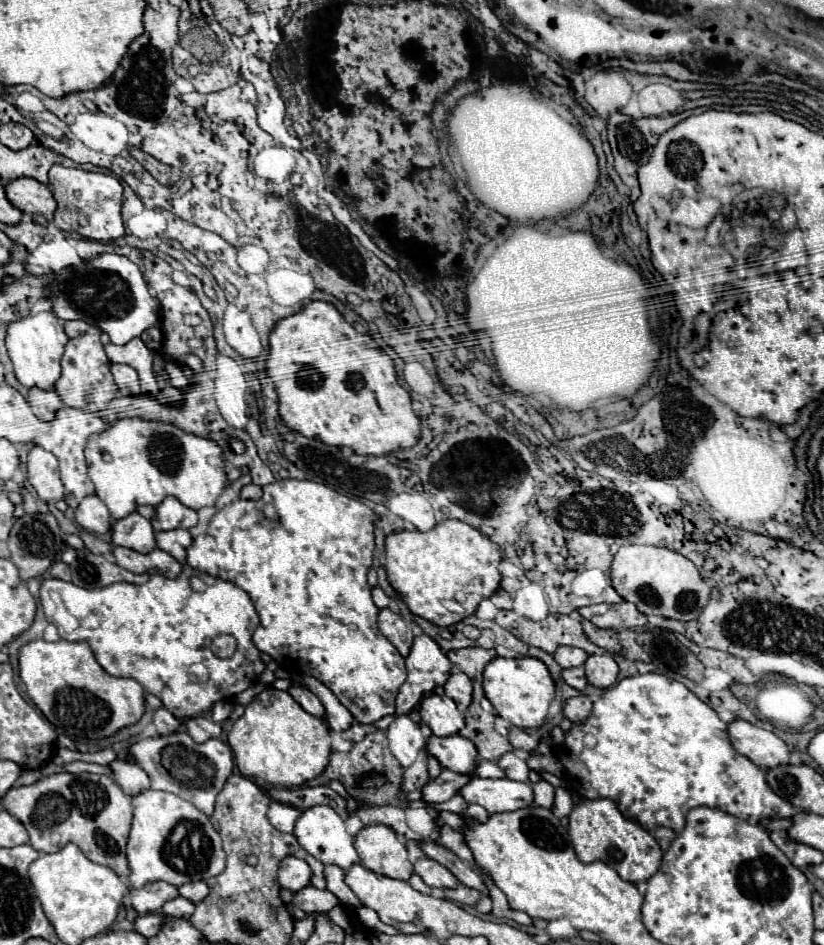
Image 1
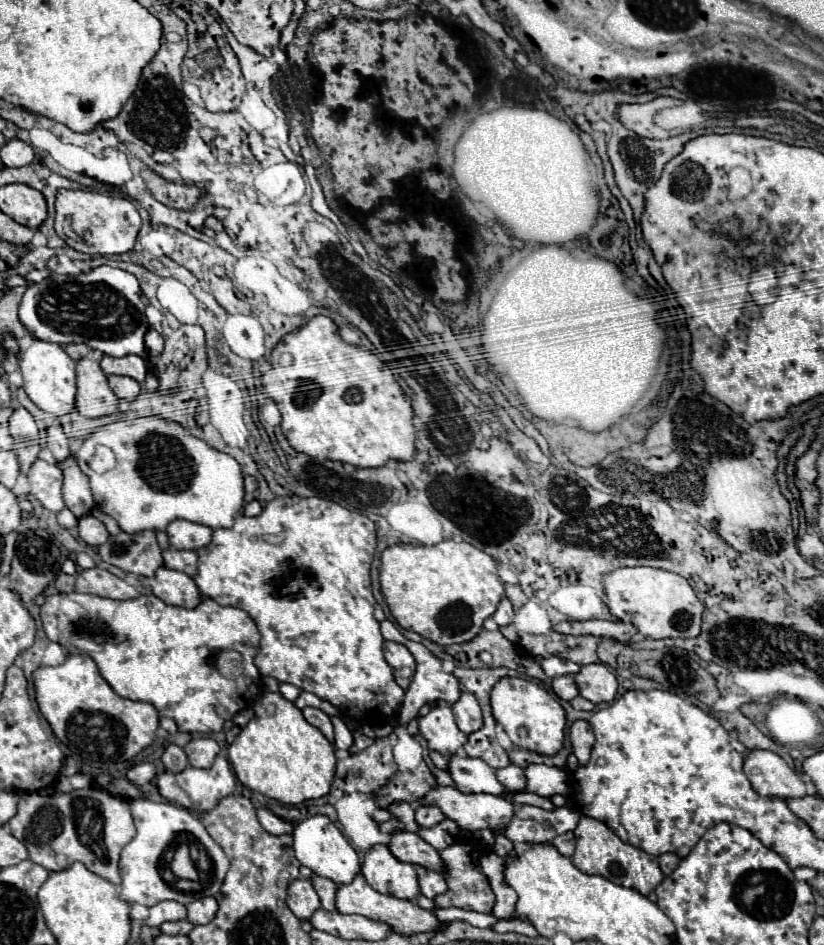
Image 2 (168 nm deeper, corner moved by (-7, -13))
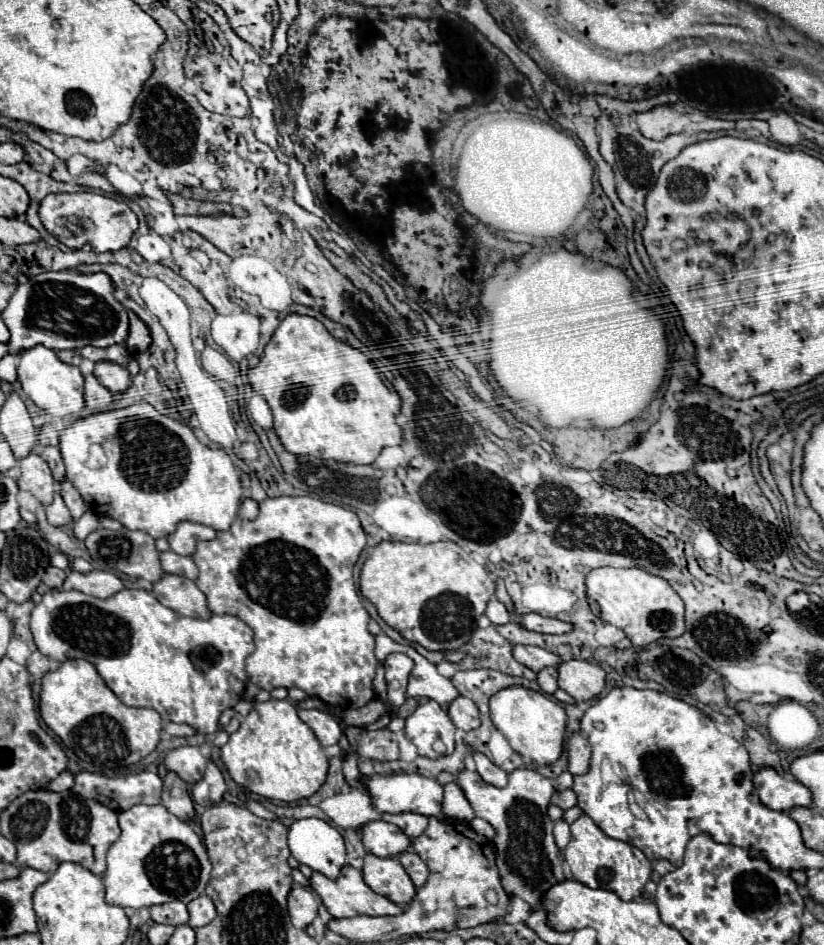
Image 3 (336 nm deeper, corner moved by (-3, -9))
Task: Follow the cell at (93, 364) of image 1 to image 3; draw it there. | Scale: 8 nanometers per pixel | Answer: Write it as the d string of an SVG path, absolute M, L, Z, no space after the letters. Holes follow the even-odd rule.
M86 376L86 388L84 388L84 398L86 398L86 408L92 412L100 412L106 410L108 404L114 400L112 392L106 390L98 380L94 380L94 376Z

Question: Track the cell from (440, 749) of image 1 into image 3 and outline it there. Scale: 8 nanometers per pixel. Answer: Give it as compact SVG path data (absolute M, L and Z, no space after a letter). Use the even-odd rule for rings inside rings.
M518 768L508 776L508 784L504 788L494 788L482 782L476 772L468 770L464 770L456 782L464 790L476 816L486 820L496 832L494 854L504 892L510 898L522 898L524 902L528 902L530 910L538 910L542 906L544 894L558 882L566 880L560 860L560 848L556 846L552 836L554 822L546 814L550 796L554 794L550 780L546 780L532 768Z

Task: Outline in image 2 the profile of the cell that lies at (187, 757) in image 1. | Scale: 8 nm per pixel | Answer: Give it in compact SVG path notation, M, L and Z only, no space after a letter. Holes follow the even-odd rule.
M216 756L214 764L206 770L204 768L194 768L194 766L188 766L182 772L166 770L166 772L156 776L156 786L158 786L160 796L166 798L168 802L174 802L176 806L194 810L198 814L206 814L206 812L214 810L222 798L226 798L234 792L236 780L234 780L234 774L230 770L230 762L224 756Z

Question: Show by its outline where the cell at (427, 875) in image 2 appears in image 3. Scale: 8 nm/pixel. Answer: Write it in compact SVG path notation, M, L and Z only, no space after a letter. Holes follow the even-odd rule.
M406 850L406 852L398 854L398 856L396 856L396 860L404 866L404 870L408 872L408 876L410 876L410 880L414 882L414 886L416 886L416 888L420 888L420 886L426 882L428 868L426 868L426 864L422 862L422 858L420 858L416 852Z

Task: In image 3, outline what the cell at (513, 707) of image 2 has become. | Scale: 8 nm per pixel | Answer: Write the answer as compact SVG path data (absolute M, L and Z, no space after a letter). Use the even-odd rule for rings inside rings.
M510 686L490 698L490 716L494 726L520 756L526 756L536 764L554 764L560 758L566 732L566 712L556 700L530 688Z

